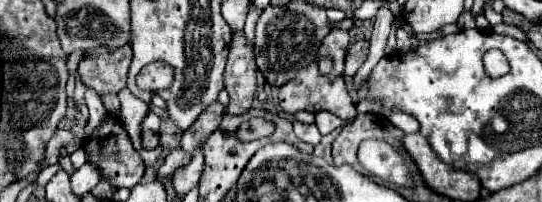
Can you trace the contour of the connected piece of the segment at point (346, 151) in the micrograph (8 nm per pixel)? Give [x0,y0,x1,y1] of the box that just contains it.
[333,114,403,172]

